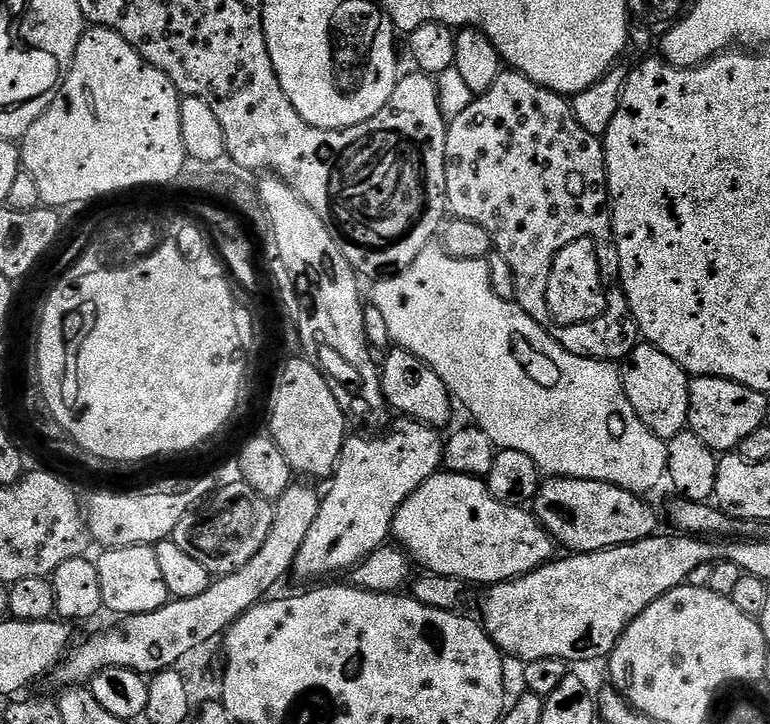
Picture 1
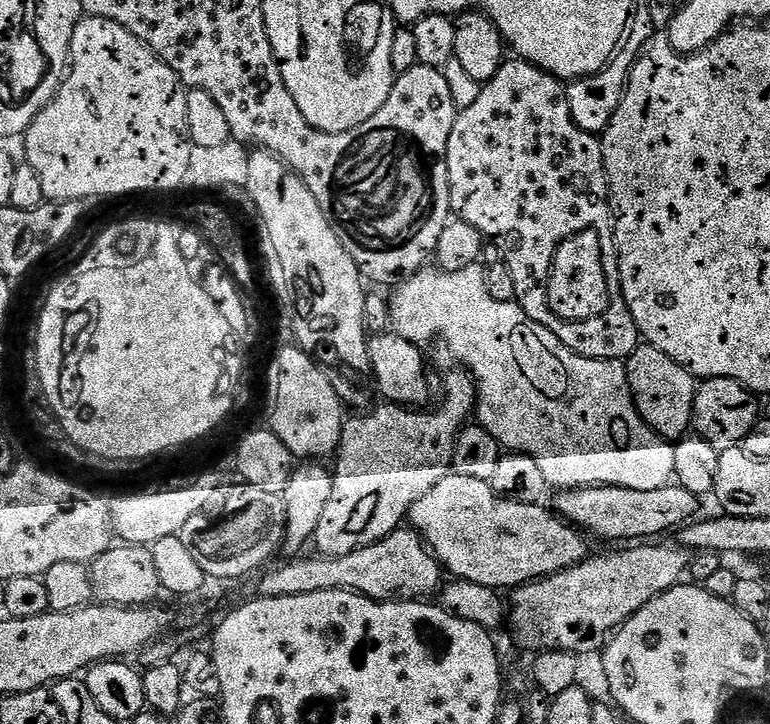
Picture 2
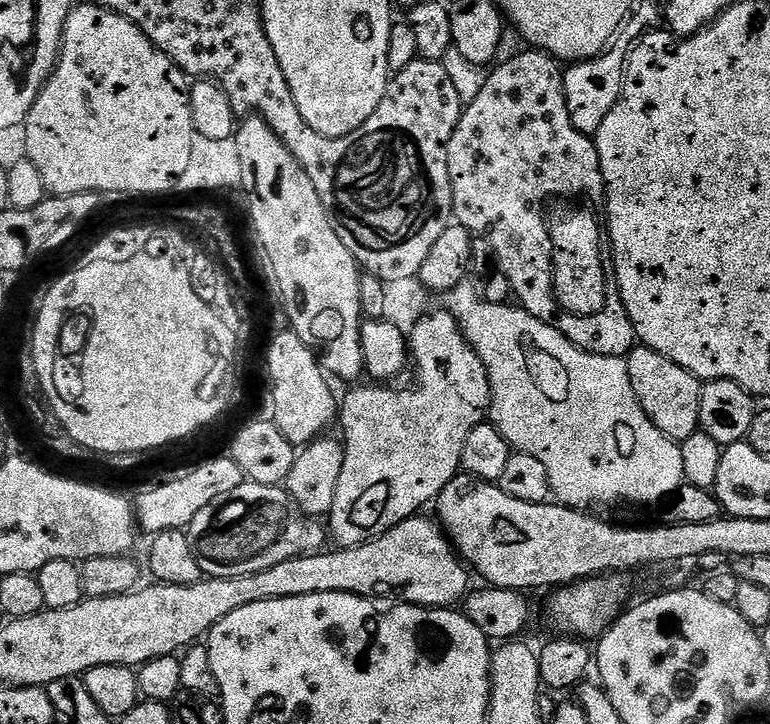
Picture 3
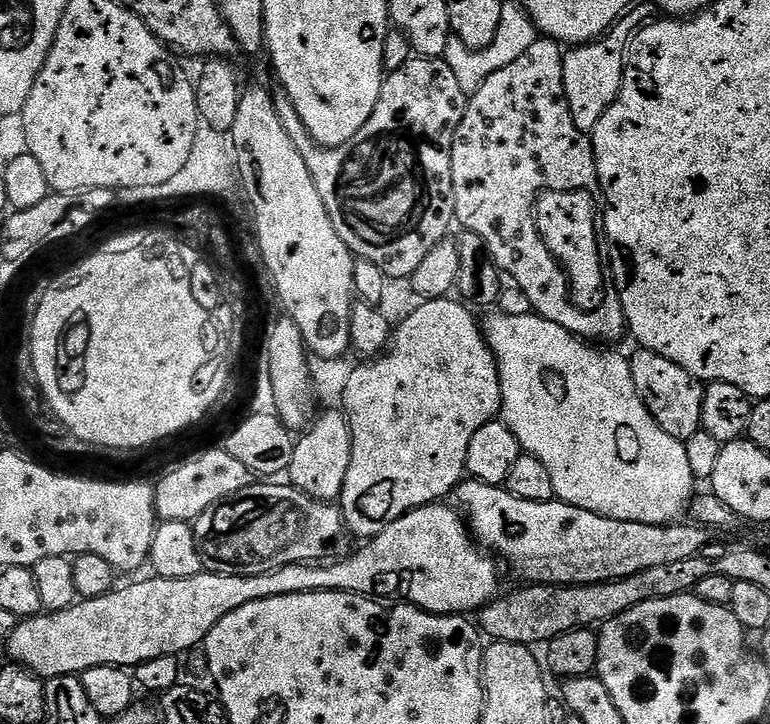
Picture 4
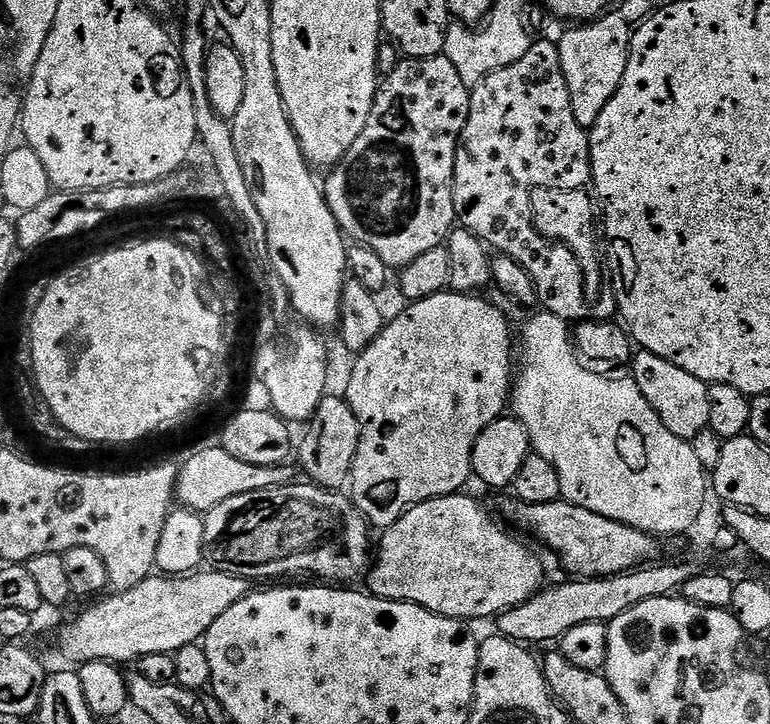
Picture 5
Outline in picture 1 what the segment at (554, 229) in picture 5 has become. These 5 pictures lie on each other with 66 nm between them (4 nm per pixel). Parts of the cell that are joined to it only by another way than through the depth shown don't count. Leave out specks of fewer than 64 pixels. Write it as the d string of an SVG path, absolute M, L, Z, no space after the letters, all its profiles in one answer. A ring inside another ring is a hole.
M591 237L572 242L564 247L553 262L547 292L551 319L559 327L583 327L601 319L609 309L608 290L604 288L597 244Z

